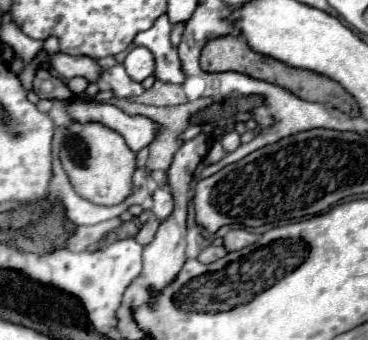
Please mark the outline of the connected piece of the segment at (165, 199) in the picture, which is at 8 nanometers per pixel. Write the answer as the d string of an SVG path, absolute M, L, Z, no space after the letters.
M156 189L154 195L152 195L152 201L154 201L152 211L154 211L154 215L158 219L166 219L166 217L172 215L172 211L174 211L174 199L172 199L170 189Z

